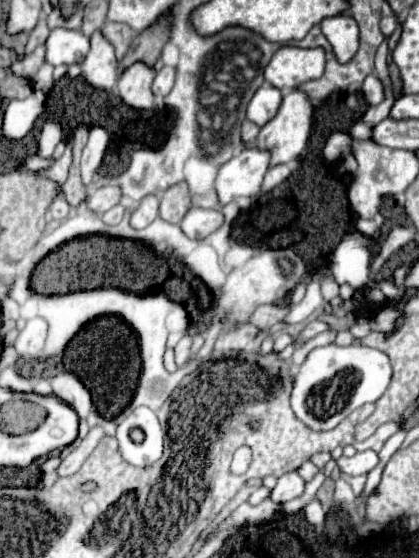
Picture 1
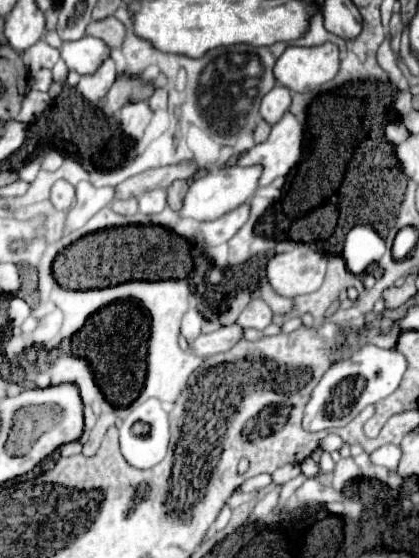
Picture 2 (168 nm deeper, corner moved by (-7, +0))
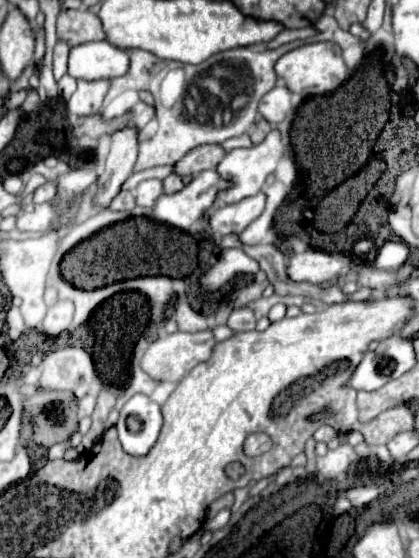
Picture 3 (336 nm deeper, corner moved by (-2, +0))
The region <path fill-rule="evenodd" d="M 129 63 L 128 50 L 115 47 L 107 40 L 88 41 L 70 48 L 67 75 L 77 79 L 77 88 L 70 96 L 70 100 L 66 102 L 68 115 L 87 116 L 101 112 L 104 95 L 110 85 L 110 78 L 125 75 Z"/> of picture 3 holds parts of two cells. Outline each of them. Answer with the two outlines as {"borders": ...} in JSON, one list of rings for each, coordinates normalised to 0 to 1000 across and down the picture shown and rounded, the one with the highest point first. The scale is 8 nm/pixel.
{"borders":[[[[255,72],[210,73],[167,86],[160,134],[184,143],[263,143],[305,127],[305,90],[274,84]]],[[[184,143],[184,158],[167,179],[158,183],[162,206],[208,208],[241,201],[243,185],[263,143]]]]}

